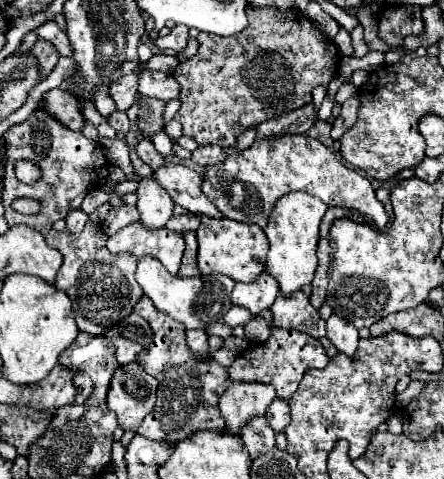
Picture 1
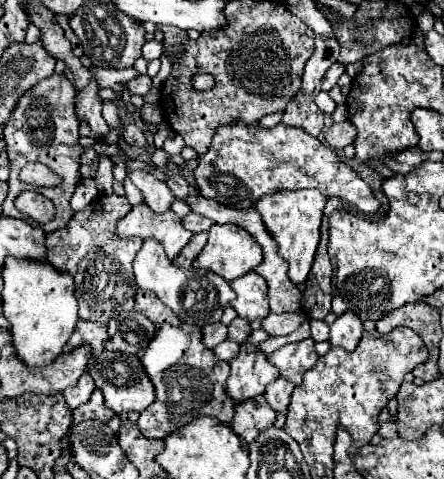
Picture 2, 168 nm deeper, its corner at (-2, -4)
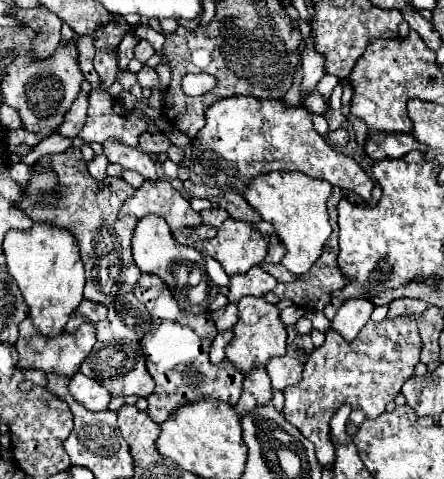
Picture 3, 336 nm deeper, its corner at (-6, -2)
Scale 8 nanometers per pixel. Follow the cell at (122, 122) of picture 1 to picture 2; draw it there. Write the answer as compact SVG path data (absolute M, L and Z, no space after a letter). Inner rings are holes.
M126 124L122 138L126 140L126 144L134 144L134 146L144 146L146 144L146 136L136 124Z

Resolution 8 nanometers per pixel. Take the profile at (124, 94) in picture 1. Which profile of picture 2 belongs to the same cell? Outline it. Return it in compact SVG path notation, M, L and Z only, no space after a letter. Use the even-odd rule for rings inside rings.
M144 74L144 76L136 76L136 78L132 78L126 86L128 86L128 92L130 92L130 94L144 96L144 94L148 94L150 88L152 88L152 78L150 78L148 74Z

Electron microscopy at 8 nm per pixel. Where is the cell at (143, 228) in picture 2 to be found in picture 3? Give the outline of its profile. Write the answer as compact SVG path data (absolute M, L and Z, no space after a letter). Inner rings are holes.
M160 178L156 182L146 180L124 204L120 216L136 214L142 218L146 214L160 214L166 218L172 230L194 228L202 224L200 214L192 210L190 200L184 198L168 180Z

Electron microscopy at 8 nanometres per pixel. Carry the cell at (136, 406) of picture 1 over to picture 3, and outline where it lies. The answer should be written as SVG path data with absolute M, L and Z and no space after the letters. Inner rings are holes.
M98 340L90 356L86 356L86 360L80 364L80 372L84 376L90 376L92 380L98 380L102 386L106 386L112 392L112 396L136 394L140 398L148 398L154 390L154 380L146 370L146 360L140 342L126 342L126 340L100 342Z

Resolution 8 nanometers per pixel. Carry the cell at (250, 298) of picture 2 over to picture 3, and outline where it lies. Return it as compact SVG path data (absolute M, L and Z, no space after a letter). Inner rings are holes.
M260 266L250 268L246 274L240 276L230 276L230 286L222 288L220 292L230 300L230 302L238 302L244 296L264 296L266 292L270 292L276 286L276 280L266 274Z

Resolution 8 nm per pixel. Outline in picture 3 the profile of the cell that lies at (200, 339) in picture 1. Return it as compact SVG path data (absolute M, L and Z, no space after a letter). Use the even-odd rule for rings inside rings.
M228 302L228 306L226 306L226 308L214 310L214 312L212 312L212 318L214 318L214 324L216 324L218 332L222 332L222 330L228 330L228 328L232 328L232 326L236 324L236 320L238 320L236 304Z

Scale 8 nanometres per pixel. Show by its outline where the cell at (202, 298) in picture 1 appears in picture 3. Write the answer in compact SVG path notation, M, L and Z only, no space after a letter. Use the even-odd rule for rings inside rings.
M144 216L138 220L132 234L132 258L142 272L160 276L172 290L180 308L186 308L192 314L208 310L208 300L214 298L220 288L228 286L228 274L220 262L212 256L204 256L196 248L178 244L172 236L172 230L168 228L168 222L162 216Z

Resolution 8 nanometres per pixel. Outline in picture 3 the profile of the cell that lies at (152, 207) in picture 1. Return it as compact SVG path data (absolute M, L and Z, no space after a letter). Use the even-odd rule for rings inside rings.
M106 140L102 144L102 148L104 148L104 154L110 162L116 162L126 170L136 170L146 180L158 180L156 162L146 152L142 152L140 148L132 148L132 146L120 144L116 140Z

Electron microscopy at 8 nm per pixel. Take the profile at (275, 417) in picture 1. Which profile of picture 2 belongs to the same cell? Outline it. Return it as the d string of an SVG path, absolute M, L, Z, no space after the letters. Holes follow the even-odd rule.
M278 378L276 382L268 384L268 390L266 390L264 398L276 412L288 414L288 402L290 402L292 390L294 390L292 382L288 382L286 378Z

